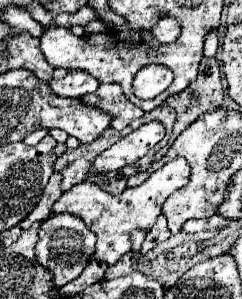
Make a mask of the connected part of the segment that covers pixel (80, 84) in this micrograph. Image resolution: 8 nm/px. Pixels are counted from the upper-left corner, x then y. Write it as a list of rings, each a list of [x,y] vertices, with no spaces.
[[[84,70],[68,72],[68,76],[58,82],[50,80],[52,92],[56,96],[64,96],[64,98],[82,98],[86,94],[92,94],[98,86],[100,86],[100,82],[94,76],[88,76],[88,72],[84,72]]]

